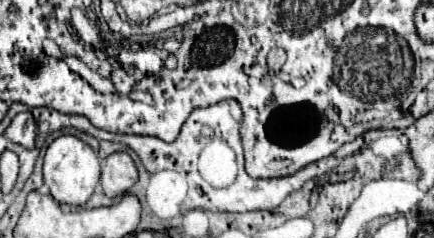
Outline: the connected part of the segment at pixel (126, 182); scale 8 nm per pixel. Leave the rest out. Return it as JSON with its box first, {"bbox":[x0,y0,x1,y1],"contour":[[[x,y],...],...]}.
{"bbox":[101,153,137,197],"contour":[[[113,153],[101,163],[101,185],[107,197],[119,197],[137,183],[137,167],[129,153]]]}

